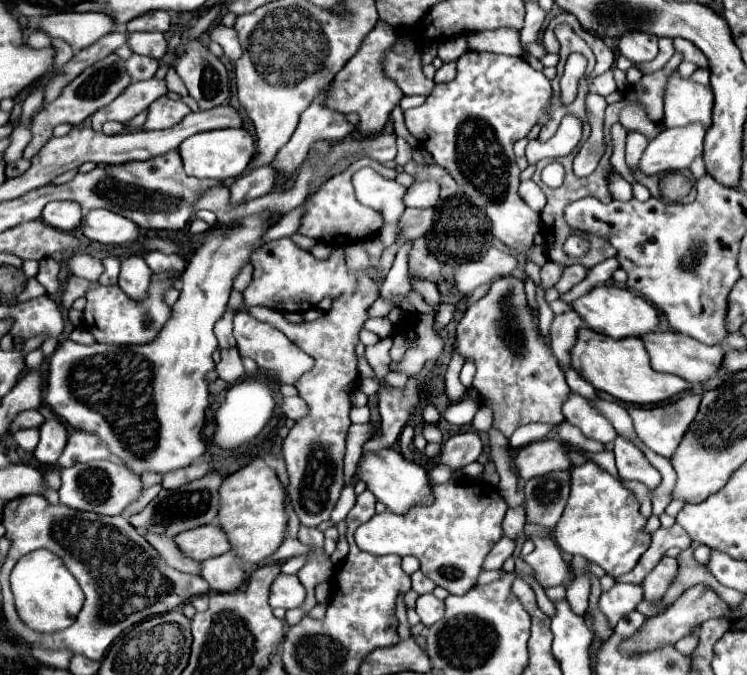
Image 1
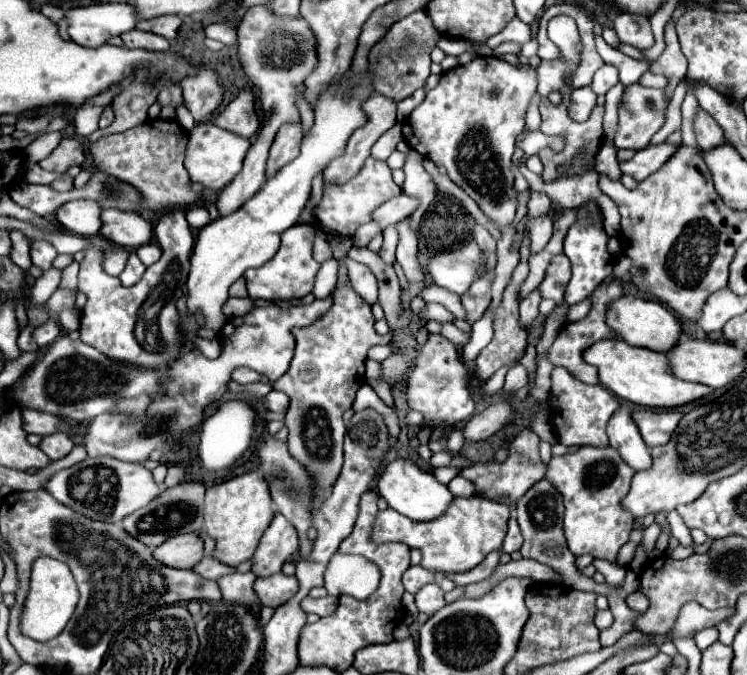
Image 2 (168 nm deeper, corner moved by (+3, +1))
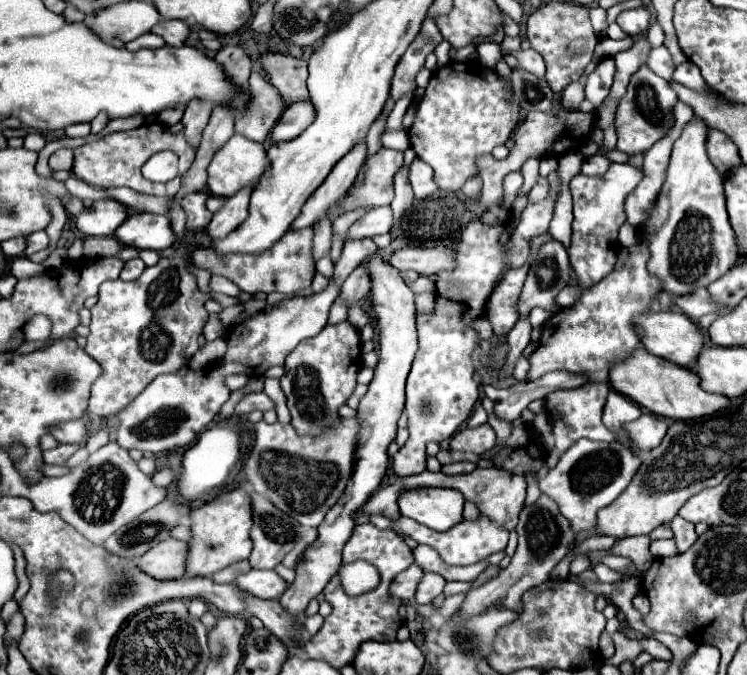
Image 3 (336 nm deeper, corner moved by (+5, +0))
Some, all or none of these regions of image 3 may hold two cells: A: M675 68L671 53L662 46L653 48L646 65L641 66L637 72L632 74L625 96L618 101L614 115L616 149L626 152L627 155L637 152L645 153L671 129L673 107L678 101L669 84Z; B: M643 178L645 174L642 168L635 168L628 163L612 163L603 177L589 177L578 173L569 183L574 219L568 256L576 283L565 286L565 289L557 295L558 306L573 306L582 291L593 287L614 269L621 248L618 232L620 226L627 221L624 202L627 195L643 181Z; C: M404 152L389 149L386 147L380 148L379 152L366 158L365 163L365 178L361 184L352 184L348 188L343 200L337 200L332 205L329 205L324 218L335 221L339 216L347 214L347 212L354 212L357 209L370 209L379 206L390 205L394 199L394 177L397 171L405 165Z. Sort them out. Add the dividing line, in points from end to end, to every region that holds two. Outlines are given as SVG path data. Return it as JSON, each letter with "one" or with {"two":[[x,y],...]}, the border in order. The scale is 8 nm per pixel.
{"A":{"two":[[645,65],[657,73],[668,81]]},"B":"one","C":"one"}

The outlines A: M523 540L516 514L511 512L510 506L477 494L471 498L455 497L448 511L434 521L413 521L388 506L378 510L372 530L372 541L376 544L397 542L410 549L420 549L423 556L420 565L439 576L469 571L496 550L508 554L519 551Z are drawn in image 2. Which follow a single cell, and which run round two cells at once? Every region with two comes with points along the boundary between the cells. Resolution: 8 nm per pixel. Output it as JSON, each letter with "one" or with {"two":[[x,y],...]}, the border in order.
{"A":{"two":[[511,512],[507,519],[507,529],[501,545],[502,549]]}}

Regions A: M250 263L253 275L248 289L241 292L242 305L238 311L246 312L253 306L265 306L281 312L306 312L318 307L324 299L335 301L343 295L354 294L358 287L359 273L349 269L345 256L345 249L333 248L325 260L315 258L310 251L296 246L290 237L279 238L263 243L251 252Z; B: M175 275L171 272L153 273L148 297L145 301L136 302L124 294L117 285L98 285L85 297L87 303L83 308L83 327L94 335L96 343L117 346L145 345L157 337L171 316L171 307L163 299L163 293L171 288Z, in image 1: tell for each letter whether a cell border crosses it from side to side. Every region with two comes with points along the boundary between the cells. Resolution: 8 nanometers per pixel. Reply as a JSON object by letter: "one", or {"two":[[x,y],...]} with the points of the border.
{"A":"one","B":"one"}

